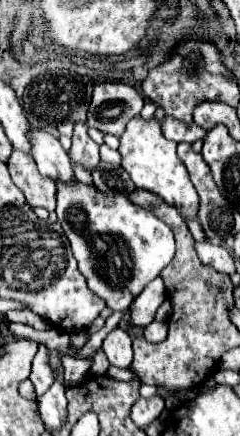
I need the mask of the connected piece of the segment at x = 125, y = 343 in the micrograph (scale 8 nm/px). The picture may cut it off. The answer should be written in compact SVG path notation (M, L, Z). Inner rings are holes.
M119 328L109 332L107 338L103 340L103 352L107 354L111 366L129 368L129 364L133 360L133 350L131 350L129 334L125 330L119 330Z

